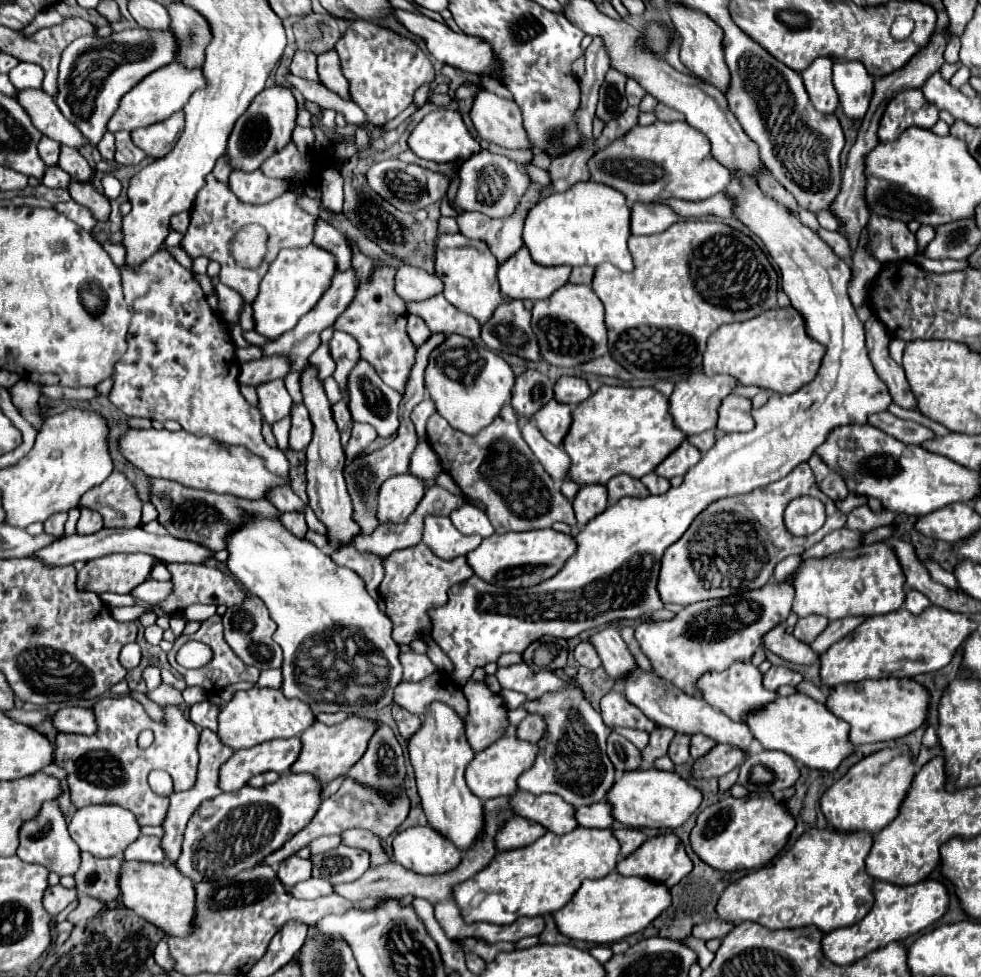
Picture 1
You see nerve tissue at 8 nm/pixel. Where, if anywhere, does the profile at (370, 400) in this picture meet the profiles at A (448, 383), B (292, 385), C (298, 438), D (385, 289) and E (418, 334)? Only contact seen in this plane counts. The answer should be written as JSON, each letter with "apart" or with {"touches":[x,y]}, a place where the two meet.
{"A":"apart","B":"apart","C":"apart","D":{"touches":[380,375]},"E":"apart"}

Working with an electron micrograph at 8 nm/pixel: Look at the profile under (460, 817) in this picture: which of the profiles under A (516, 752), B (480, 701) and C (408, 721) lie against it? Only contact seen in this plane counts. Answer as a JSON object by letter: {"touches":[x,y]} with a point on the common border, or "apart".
{"A":{"touches":[466,781]},"B":{"touches":[467,738]},"C":{"touches":[416,729]}}

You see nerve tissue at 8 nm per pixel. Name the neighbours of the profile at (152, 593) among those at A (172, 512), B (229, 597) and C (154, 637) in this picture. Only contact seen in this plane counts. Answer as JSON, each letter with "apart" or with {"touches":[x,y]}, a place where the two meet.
{"A":"apart","B":{"touches":[170,591]},"C":"apart"}

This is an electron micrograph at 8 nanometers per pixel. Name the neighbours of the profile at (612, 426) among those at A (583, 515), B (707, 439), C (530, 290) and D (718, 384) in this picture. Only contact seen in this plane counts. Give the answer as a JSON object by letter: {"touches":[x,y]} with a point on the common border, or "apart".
{"A":{"touches":[593,484]},"B":{"touches":[694,446]},"C":"apart","D":{"touches":[673,420]}}

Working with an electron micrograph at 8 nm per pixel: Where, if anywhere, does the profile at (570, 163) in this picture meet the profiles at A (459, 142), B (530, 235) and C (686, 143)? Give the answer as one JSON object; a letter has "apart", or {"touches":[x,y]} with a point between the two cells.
{"A":"apart","B":{"touches":[565,190]},"C":{"touches":[586,163]}}

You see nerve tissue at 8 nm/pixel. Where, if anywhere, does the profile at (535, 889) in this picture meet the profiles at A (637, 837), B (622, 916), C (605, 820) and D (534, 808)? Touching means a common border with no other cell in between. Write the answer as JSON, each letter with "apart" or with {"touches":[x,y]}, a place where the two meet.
{"A":{"touches":[618,842]},"B":{"touches":[580,886]},"C":{"touches":[595,827]},"D":{"touches":[562,834]}}

